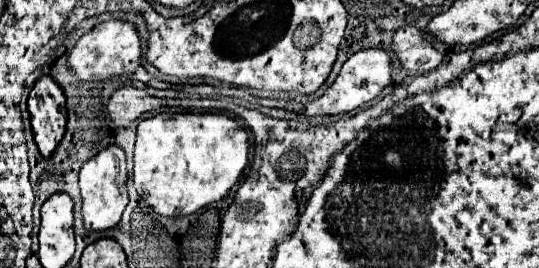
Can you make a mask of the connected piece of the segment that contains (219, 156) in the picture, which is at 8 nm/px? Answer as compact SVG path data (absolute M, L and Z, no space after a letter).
M181 113L179 119L167 115L155 115L151 119L143 119L137 127L133 181L137 193L149 207L153 207L155 213L163 217L191 215L209 203L221 201L229 193L229 189L239 181L243 169L247 167L247 161L249 161L249 135L233 119L213 113Z

